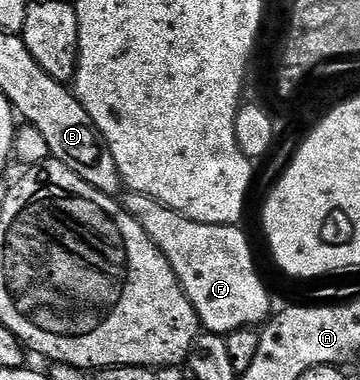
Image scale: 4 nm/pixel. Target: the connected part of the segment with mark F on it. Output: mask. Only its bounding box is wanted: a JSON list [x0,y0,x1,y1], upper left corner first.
[124,190,274,336]

